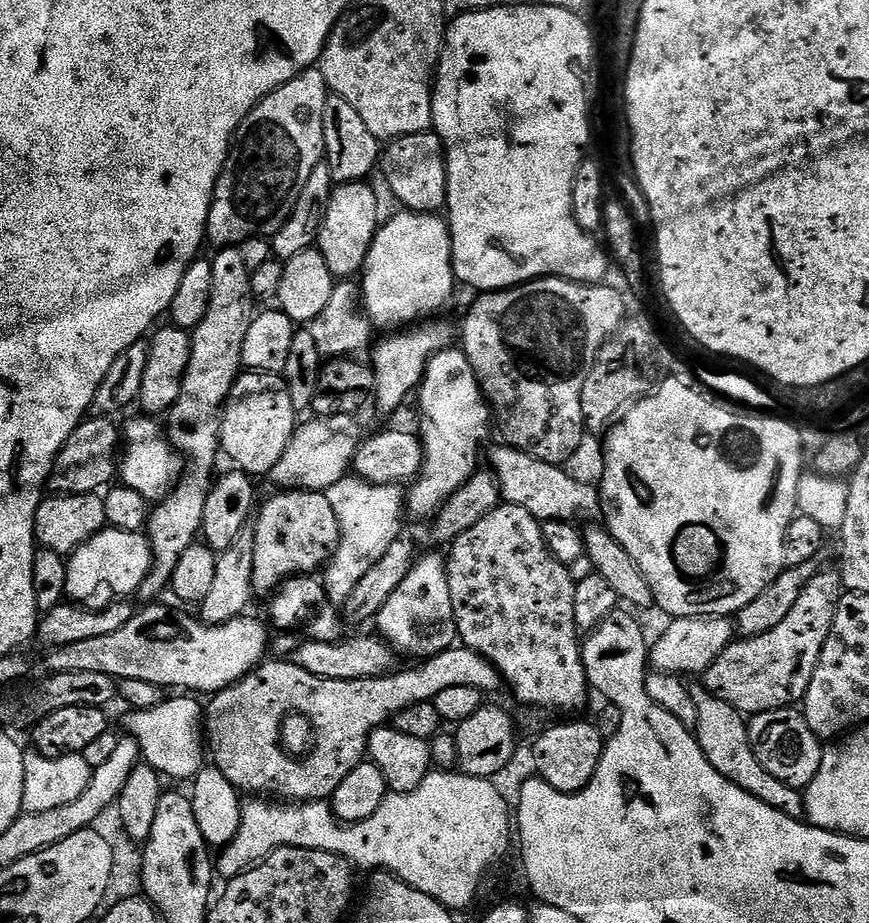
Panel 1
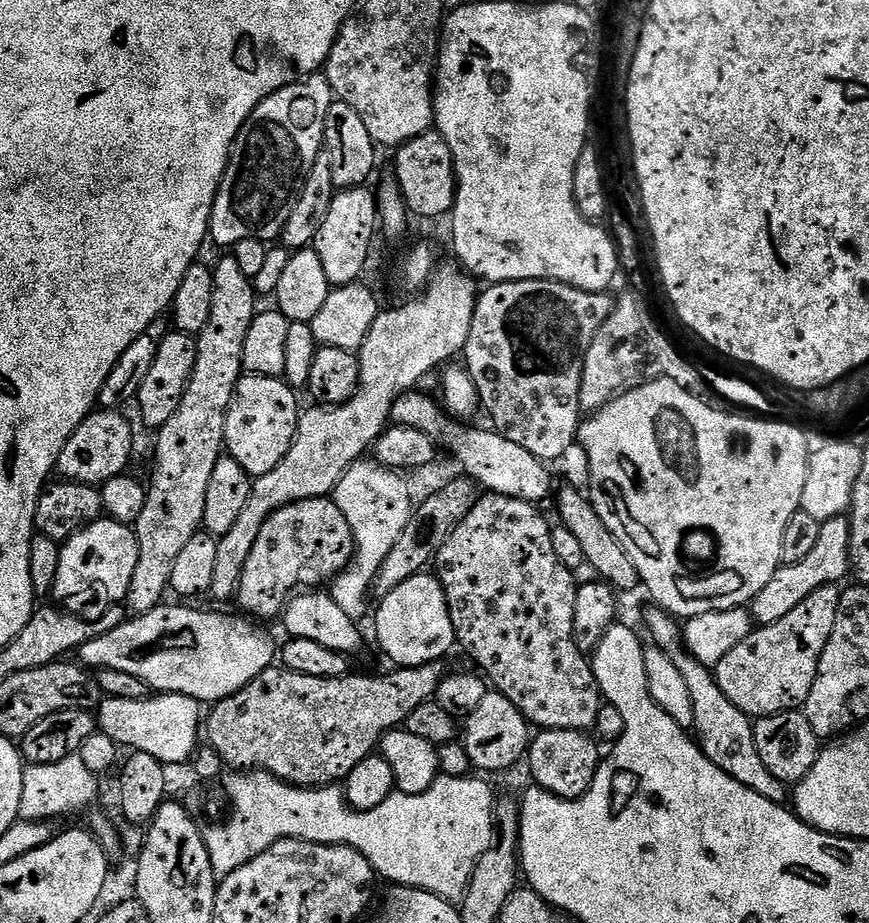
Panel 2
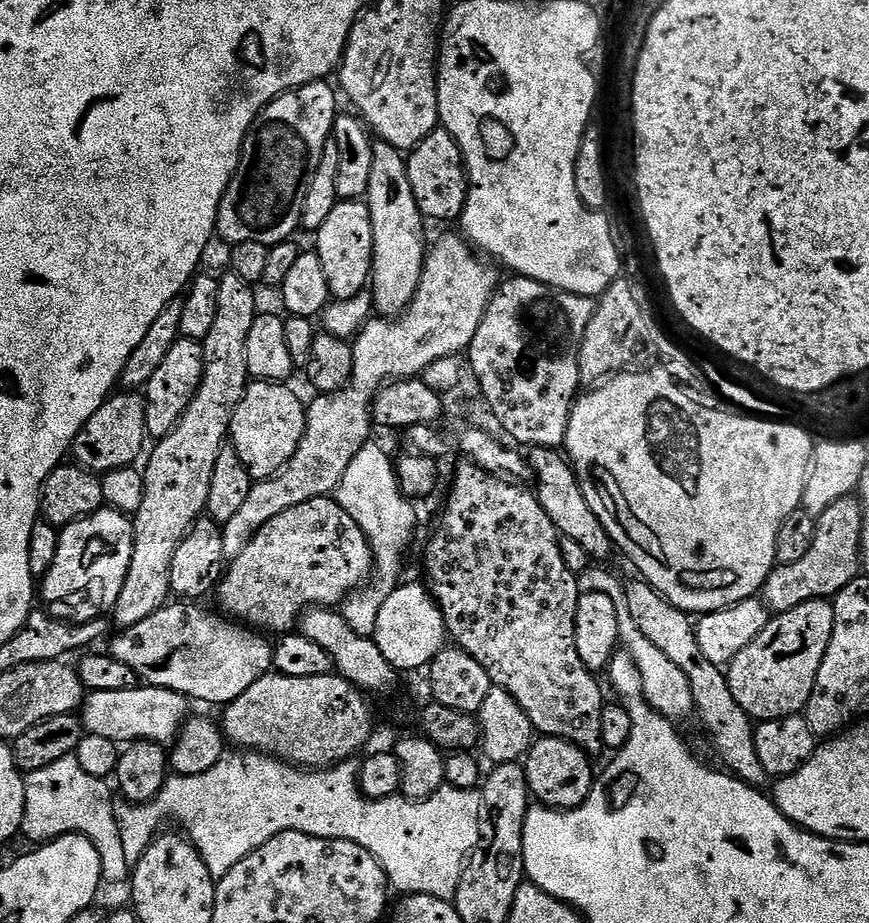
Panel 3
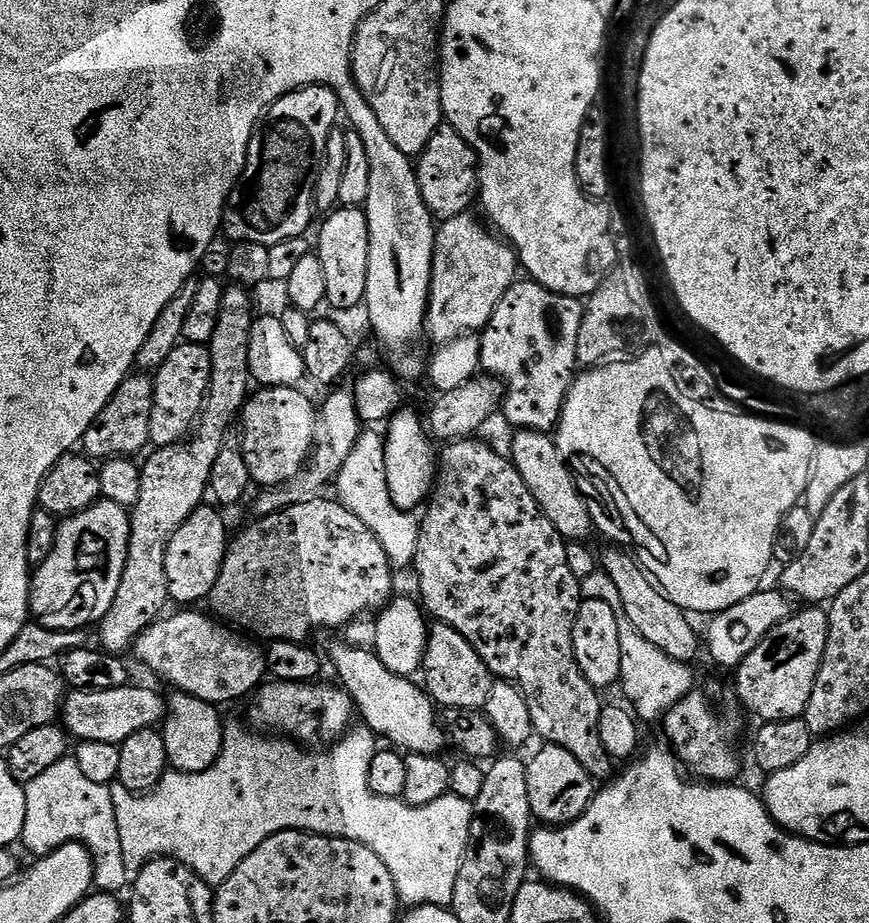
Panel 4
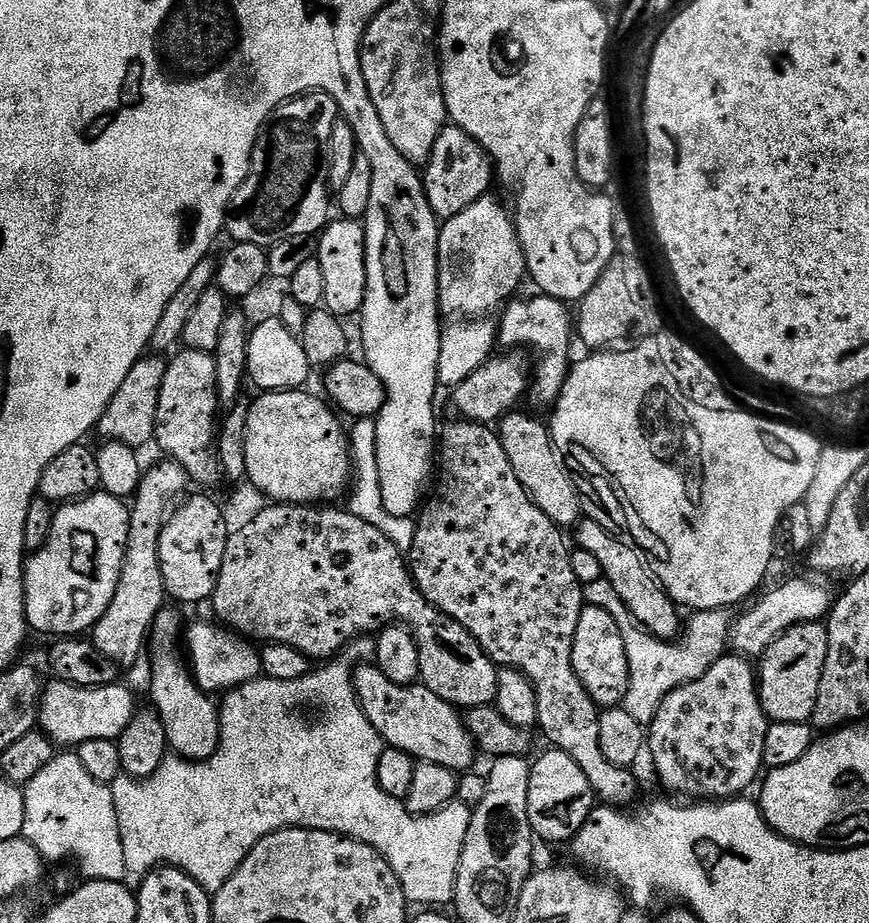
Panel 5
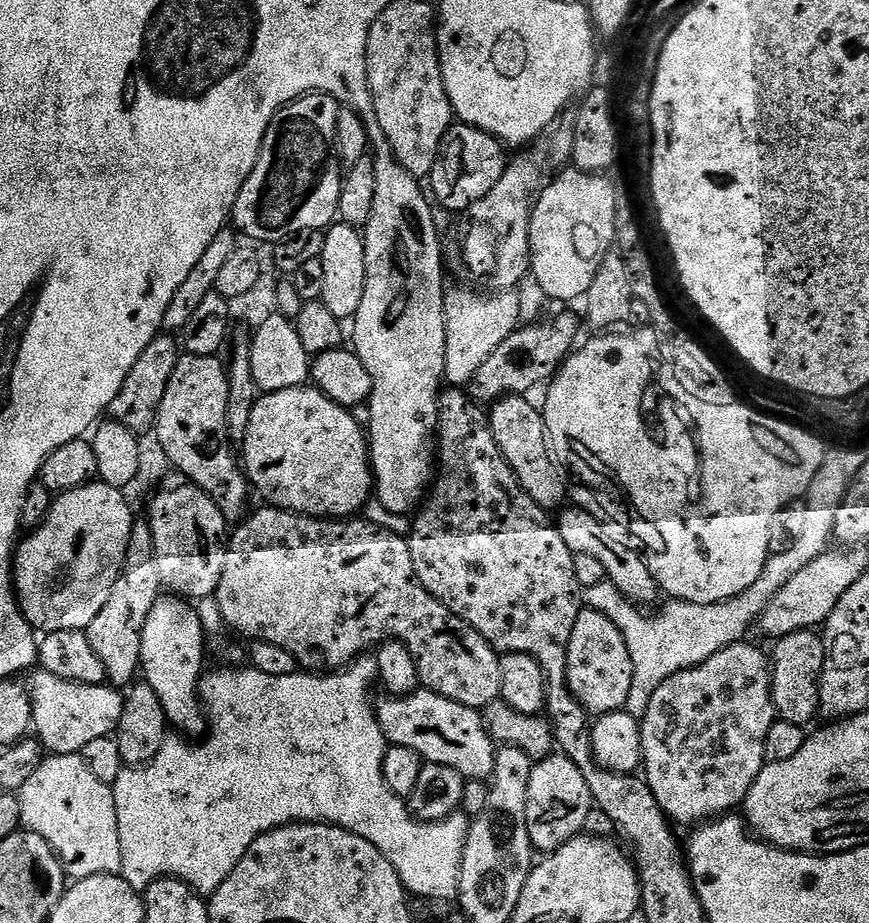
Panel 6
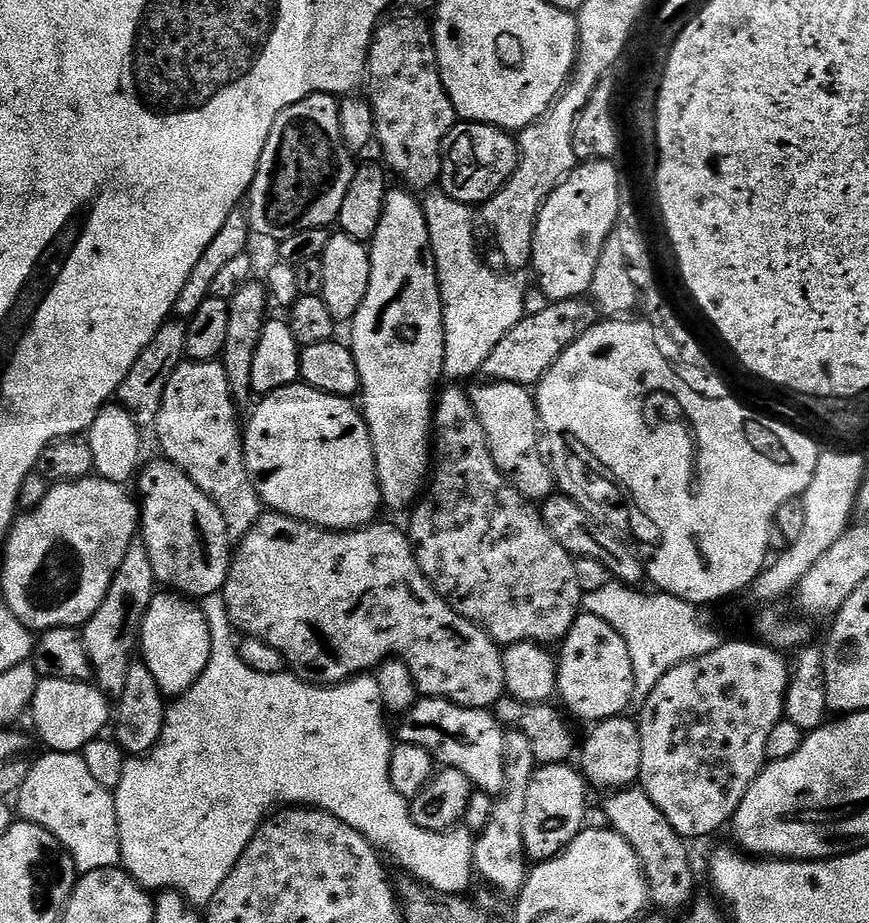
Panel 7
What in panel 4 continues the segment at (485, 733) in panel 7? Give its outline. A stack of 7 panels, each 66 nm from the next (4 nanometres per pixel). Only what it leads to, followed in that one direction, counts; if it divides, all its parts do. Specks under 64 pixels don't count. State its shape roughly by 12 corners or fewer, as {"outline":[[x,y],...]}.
{"outline":[[333,646],[363,727],[404,754],[440,756],[437,705],[371,647]]}

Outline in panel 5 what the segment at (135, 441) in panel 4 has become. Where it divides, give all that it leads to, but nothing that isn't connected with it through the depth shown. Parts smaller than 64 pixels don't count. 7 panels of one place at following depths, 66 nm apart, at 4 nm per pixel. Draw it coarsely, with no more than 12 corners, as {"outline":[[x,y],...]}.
{"outline":[[145,354],[98,432],[137,450],[156,435],[168,360]]}

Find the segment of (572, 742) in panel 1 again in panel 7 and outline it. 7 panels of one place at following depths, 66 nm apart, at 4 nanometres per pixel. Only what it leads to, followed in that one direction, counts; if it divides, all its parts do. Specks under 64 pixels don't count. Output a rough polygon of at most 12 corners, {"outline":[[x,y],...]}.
{"outline":[[571,763],[537,767],[522,822],[529,861],[586,827],[590,788]]}

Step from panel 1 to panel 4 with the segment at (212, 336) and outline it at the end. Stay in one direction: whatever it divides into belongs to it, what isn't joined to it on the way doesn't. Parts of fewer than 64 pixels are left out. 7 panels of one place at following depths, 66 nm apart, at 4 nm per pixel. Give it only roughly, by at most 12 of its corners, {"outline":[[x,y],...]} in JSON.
{"outline":[[225,287],[190,438],[143,461],[122,582],[98,622],[124,654],[161,619],[170,538],[209,495],[250,395],[253,293]]}

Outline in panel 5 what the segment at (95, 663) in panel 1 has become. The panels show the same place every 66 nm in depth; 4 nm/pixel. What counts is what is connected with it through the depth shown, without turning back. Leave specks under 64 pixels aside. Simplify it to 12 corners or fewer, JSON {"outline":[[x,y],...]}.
{"outline":[[212,622],[187,629],[191,674],[207,694],[257,679],[260,648]]}

